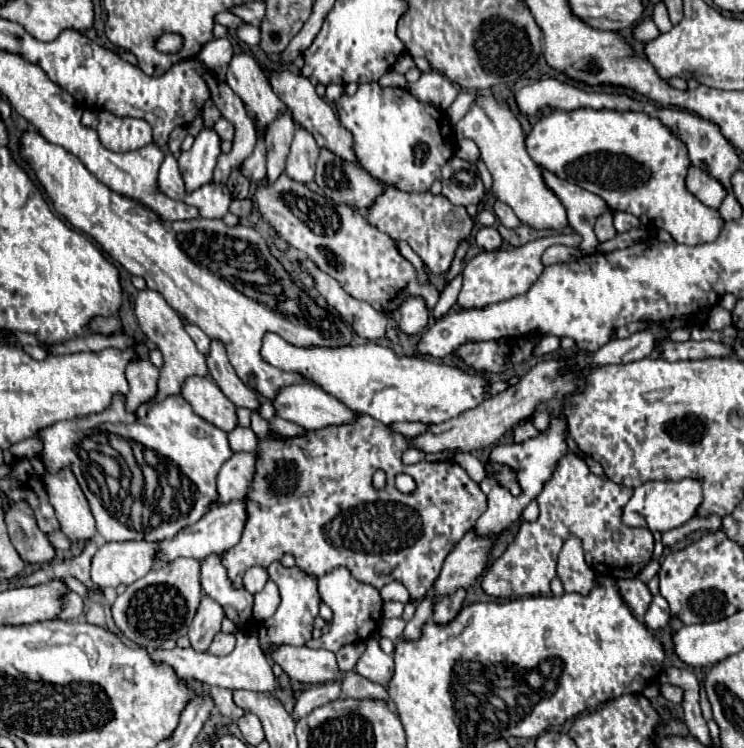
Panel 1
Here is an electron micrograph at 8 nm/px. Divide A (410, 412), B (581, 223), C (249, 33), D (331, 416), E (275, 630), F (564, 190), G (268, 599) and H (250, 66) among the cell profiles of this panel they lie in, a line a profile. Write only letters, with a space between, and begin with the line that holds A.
A
B F
C
D
E
G
H

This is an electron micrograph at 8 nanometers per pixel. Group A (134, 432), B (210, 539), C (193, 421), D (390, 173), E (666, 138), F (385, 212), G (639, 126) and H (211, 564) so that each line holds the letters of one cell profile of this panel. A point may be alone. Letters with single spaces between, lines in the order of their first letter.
A C
B
D
E G
F
H

